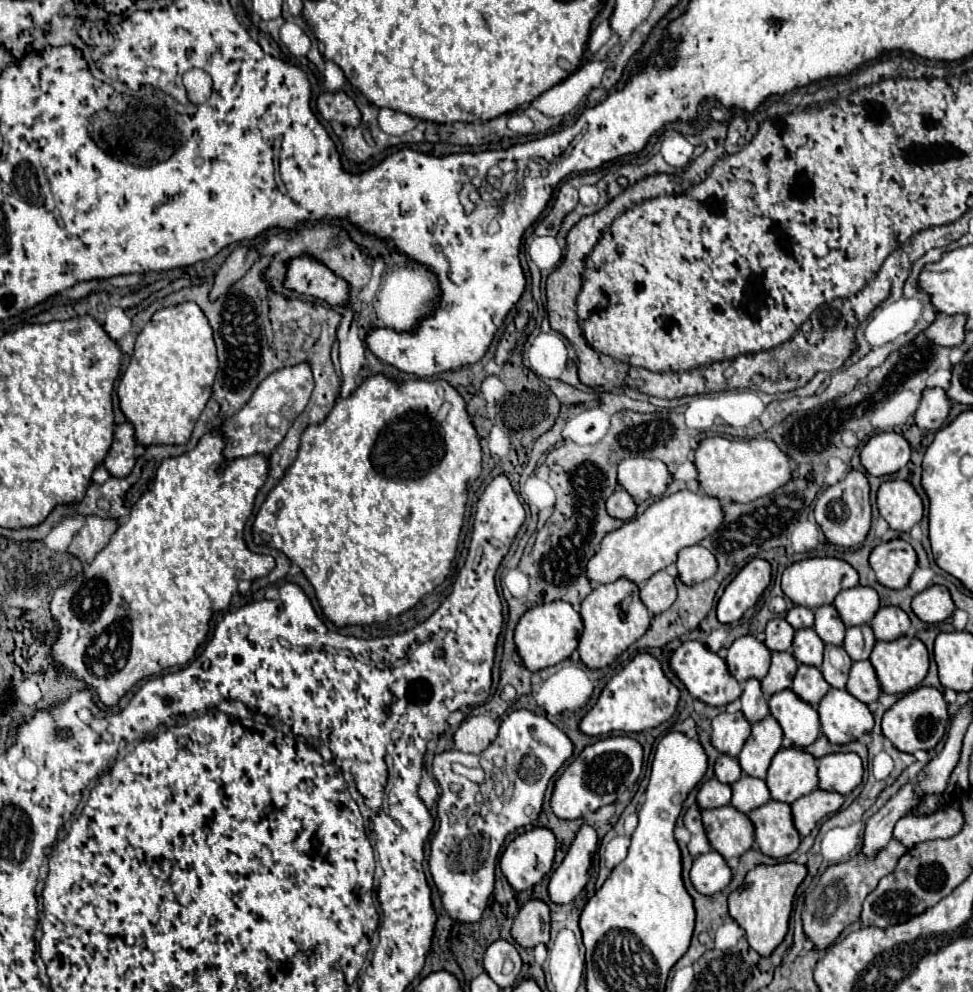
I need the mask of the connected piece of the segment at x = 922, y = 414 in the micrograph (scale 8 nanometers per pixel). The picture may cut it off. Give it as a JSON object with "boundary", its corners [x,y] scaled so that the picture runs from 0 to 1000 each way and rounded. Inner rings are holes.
{"boundary":[[[952,391],[948,395],[946,409],[939,417],[939,425],[948,433],[964,433],[976,415],[976,401],[968,391]]]}

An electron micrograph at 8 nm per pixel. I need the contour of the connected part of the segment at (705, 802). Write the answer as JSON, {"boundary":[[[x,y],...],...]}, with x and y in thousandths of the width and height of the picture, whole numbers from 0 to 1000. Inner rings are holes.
{"boundary":[[[732,784],[728,788],[721,790],[721,794],[717,796],[717,813],[719,817],[726,817],[726,815],[738,815],[738,813],[746,813],[750,810],[750,804],[752,804],[752,794],[744,788],[740,788],[738,784]]]}

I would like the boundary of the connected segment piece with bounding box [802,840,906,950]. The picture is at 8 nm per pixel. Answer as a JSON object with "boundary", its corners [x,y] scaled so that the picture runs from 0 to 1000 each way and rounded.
{"boundary":[[[917,847],[898,867],[892,867],[886,861],[882,861],[867,871],[849,875],[837,897],[828,903],[828,913],[824,917],[824,935],[828,946],[837,952],[837,958],[849,958],[867,935],[872,935],[876,929],[884,925],[888,905],[900,895],[904,885],[909,885],[921,875],[929,859],[931,855],[923,847]]]}

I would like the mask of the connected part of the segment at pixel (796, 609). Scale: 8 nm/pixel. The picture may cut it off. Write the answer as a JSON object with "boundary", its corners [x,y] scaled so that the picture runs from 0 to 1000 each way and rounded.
{"boundary":[[[814,611],[808,619],[808,625],[818,633],[832,633],[837,631],[837,615],[830,611]]]}

